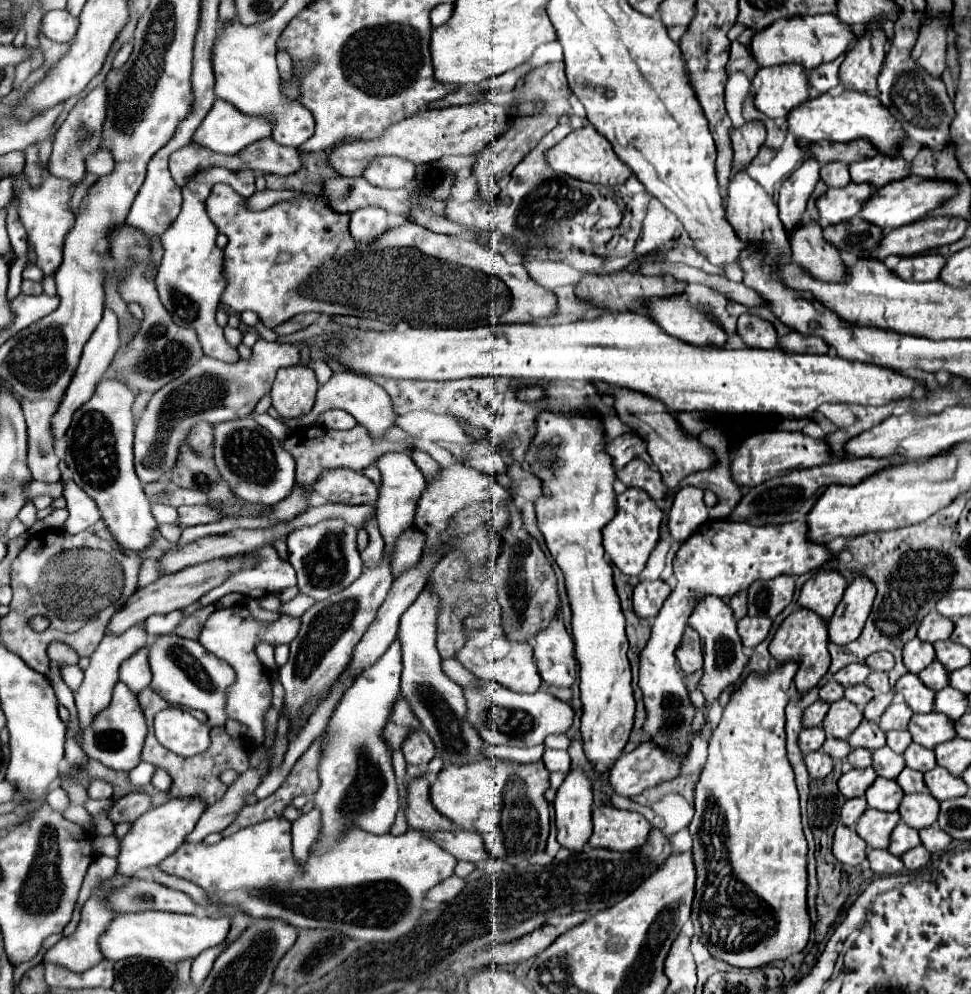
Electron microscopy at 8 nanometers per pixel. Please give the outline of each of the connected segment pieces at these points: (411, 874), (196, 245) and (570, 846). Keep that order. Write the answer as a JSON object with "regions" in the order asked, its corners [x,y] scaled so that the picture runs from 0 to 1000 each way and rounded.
{"regions":[[[[285,822],[230,842],[221,850],[188,848],[178,860],[164,868],[164,874],[207,890],[219,906],[244,910],[252,914],[261,925],[281,923],[291,925],[308,935],[337,933],[378,949],[403,949],[423,939],[432,931],[432,925],[438,919],[436,906],[440,904],[440,896],[452,890],[456,884],[464,882],[469,870],[471,864],[450,846],[440,842],[438,836],[421,834],[411,842],[403,838],[380,840],[378,836],[357,836],[357,840],[341,854],[341,858],[329,862],[318,860],[316,868],[308,872],[300,860],[300,828]]],[[[215,168],[207,172],[205,176],[201,176],[188,188],[186,214],[176,224],[176,228],[166,236],[166,248],[170,255],[168,255],[168,263],[160,279],[160,287],[162,287],[164,301],[168,309],[176,315],[178,323],[186,329],[199,329],[203,333],[205,345],[213,359],[219,359],[232,365],[244,365],[246,363],[244,351],[234,347],[230,339],[230,331],[221,325],[226,297],[232,289],[230,279],[228,279],[230,259],[228,259],[228,251],[221,246],[221,238],[226,234],[211,212],[211,200],[215,198],[221,184],[234,184],[250,198],[258,198],[263,194],[263,174],[261,172],[240,174],[230,168]]],[[[586,776],[584,784],[574,796],[572,818],[574,846],[588,860],[596,860],[611,838],[609,808],[611,808],[609,786],[596,776]]]]}

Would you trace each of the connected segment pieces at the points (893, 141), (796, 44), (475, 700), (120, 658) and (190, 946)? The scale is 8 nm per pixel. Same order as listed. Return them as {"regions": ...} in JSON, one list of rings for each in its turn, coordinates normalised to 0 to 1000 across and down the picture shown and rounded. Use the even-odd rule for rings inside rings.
{"regions":[[[[868,92],[864,96],[848,94],[843,98],[831,100],[811,116],[811,132],[819,140],[829,140],[833,144],[841,142],[878,142],[878,140],[895,140],[907,154],[922,156],[926,144],[932,142],[930,130],[918,118],[913,108],[905,104],[905,100],[895,98],[885,92]]],[[[829,15],[829,17],[815,17],[815,19],[800,19],[786,31],[778,33],[771,43],[771,51],[782,67],[802,65],[802,63],[827,63],[829,69],[837,69],[846,63],[858,61],[870,49],[876,47],[881,41],[881,33],[874,25],[866,23],[858,15]]],[[[499,683],[491,687],[493,691],[479,693],[481,721],[504,749],[551,752],[559,749],[563,739],[580,739],[590,729],[590,713],[567,697],[553,695],[551,699],[535,699],[514,691],[514,687],[502,687]]],[[[135,631],[133,635],[129,635],[127,639],[120,641],[106,641],[106,645],[100,649],[98,657],[94,659],[94,667],[88,673],[88,683],[83,687],[83,691],[77,695],[77,709],[79,709],[79,721],[81,721],[81,729],[83,733],[92,733],[98,719],[102,719],[106,713],[110,713],[110,707],[114,705],[114,697],[116,697],[116,689],[123,685],[123,669],[137,659],[141,653],[145,653],[151,647],[151,639],[147,639],[147,631]]],[[[172,916],[123,919],[102,943],[102,955],[112,967],[123,967],[131,963],[156,963],[182,969],[186,965],[203,963],[213,953],[230,949],[236,939],[236,931],[236,923],[201,923]]]]}

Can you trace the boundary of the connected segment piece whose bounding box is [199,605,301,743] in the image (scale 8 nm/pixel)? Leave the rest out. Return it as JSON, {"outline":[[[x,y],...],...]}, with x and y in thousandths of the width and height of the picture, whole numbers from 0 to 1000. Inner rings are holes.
{"outline":[[[242,609],[242,611],[217,617],[207,635],[205,647],[221,661],[234,665],[244,677],[244,685],[236,693],[234,721],[250,727],[254,731],[254,739],[263,747],[271,747],[271,717],[279,709],[280,691],[276,674],[271,671],[271,667],[263,659],[263,647],[267,647],[267,645],[275,645],[279,649],[300,647],[304,643],[304,639],[308,637],[308,631],[310,631],[310,621],[289,619],[289,623],[285,623],[283,627],[273,629],[273,627],[265,627],[250,609]]]}

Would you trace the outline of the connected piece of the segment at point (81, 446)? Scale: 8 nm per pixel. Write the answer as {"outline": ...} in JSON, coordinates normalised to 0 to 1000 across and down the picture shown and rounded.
{"outline":[[[106,379],[100,385],[96,399],[85,409],[81,409],[81,413],[77,413],[77,418],[75,418],[73,430],[69,434],[69,460],[67,460],[67,466],[73,472],[75,484],[90,498],[94,498],[94,502],[100,506],[104,524],[108,526],[108,530],[116,538],[116,542],[120,544],[123,554],[129,558],[145,556],[145,554],[158,550],[160,548],[158,536],[164,530],[160,520],[156,518],[156,504],[147,496],[147,488],[137,472],[137,415],[135,415],[137,403],[139,403],[139,397],[131,391],[131,387],[127,387],[123,381]]]}

